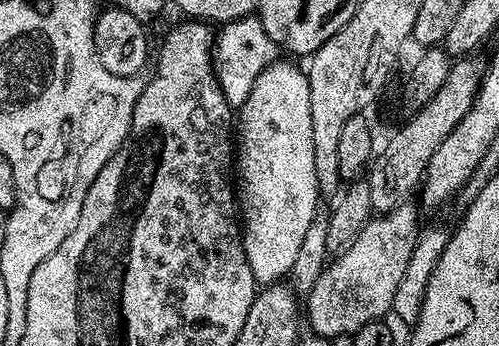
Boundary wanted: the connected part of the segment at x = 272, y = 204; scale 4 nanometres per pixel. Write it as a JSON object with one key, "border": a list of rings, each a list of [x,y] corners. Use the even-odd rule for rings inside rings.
{"border":[[[276,60],[256,76],[248,100],[244,100],[236,114],[236,198],[240,203],[240,225],[244,231],[242,247],[258,284],[278,284],[289,275],[300,253],[300,244],[304,244],[304,236],[320,210],[316,160],[312,156],[312,108],[306,70],[282,61]]]}

